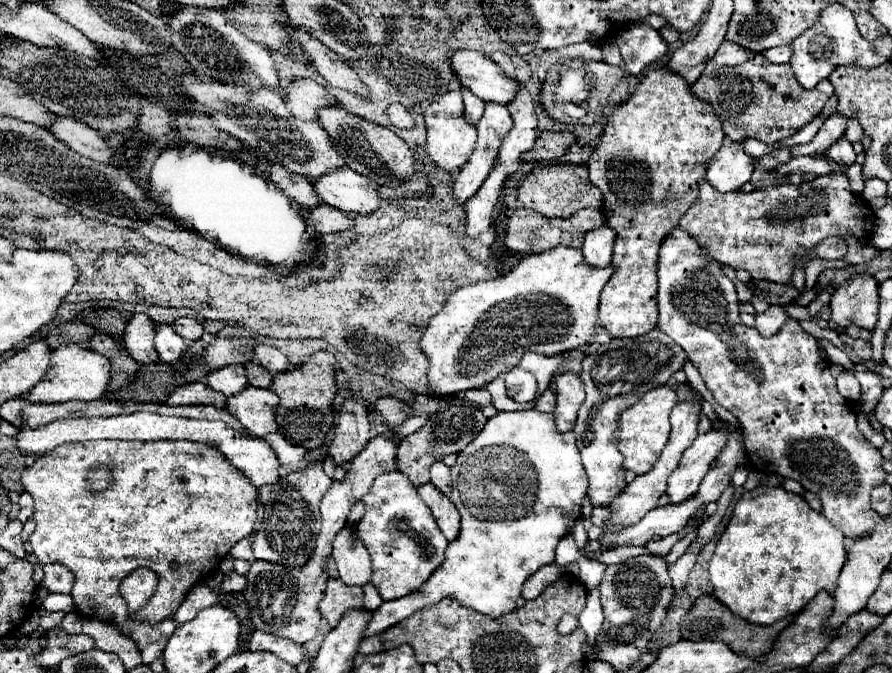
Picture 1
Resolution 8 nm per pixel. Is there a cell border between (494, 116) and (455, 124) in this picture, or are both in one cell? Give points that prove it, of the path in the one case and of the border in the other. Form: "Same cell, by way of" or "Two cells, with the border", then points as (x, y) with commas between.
Two cells, with the border (455, 174), (461, 171), (461, 168), (469, 161), (475, 149), (478, 140), (478, 128), (476, 125)

